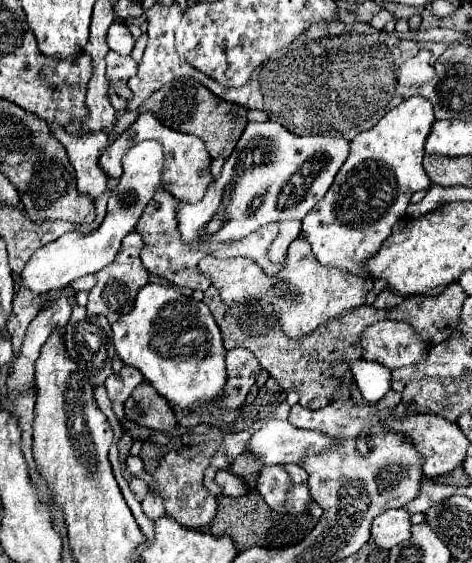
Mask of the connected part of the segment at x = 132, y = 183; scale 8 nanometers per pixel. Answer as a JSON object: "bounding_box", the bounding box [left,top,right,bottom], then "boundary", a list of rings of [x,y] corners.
{"bounding_box":[21,140,163,294],"boundary":[[[145,140],[141,144],[135,144],[125,156],[123,156],[123,176],[119,178],[119,184],[113,188],[111,198],[109,198],[109,208],[103,224],[89,232],[67,232],[61,238],[45,244],[39,248],[31,260],[27,262],[21,278],[25,286],[37,294],[51,292],[51,290],[63,290],[69,286],[73,280],[95,274],[103,270],[107,264],[113,262],[115,254],[121,248],[121,240],[135,228],[141,212],[153,198],[155,190],[159,188],[161,182],[161,170],[163,170],[163,150],[159,142],[155,140]]]}

